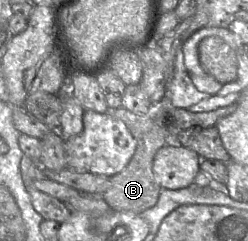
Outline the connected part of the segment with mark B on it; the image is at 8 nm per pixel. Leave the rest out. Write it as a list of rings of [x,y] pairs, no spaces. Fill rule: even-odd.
[[[121,106],[109,109],[107,113],[124,122],[136,139],[137,146],[128,165],[119,174],[110,178],[110,187],[102,193],[102,198],[112,210],[140,214],[146,209],[153,207],[158,201],[161,186],[153,173],[153,160],[158,150],[169,143],[168,131],[165,126],[159,125],[155,121],[153,112],[152,114],[139,114]]]

